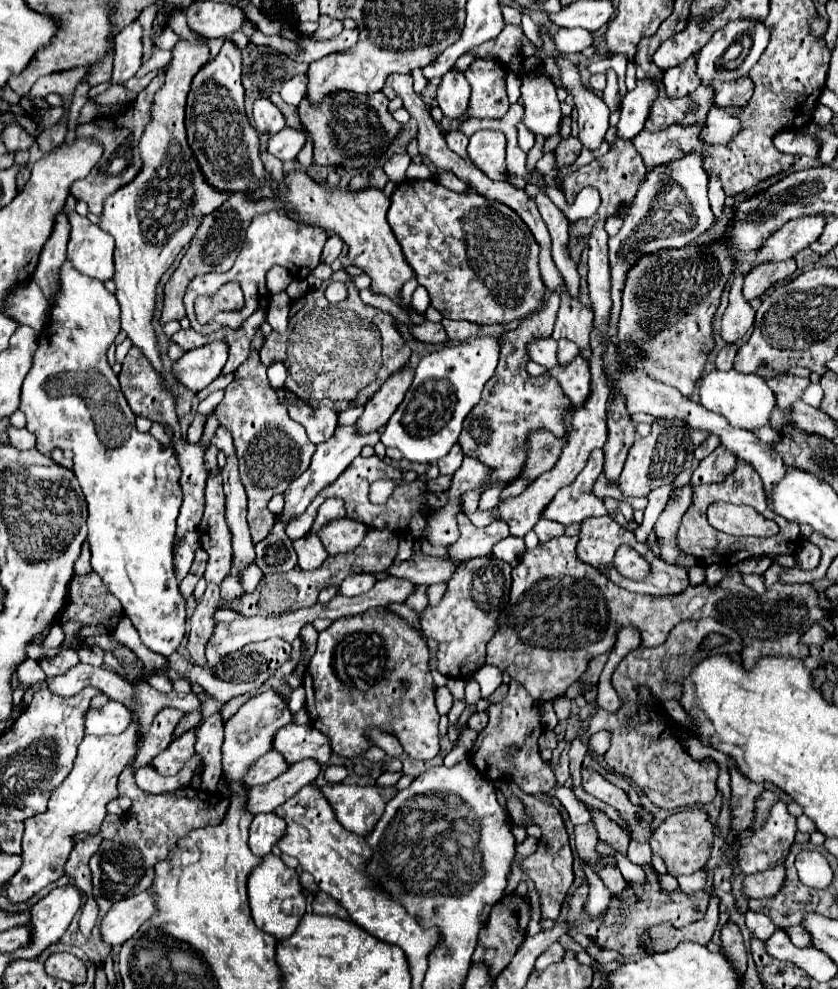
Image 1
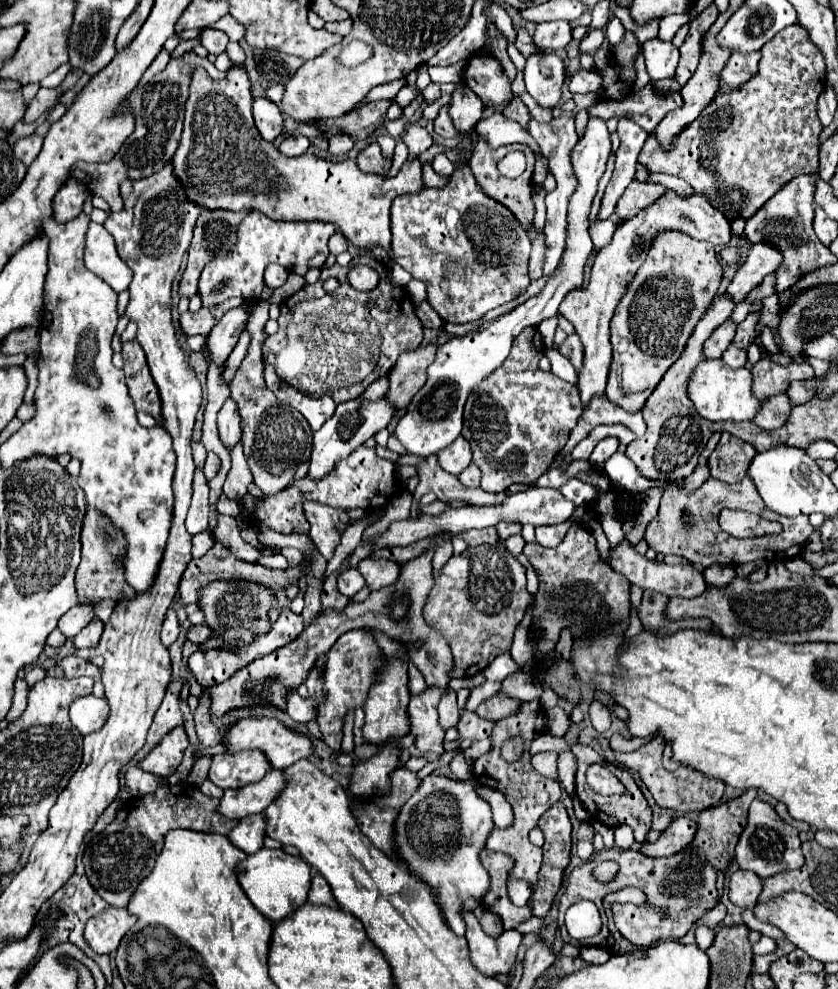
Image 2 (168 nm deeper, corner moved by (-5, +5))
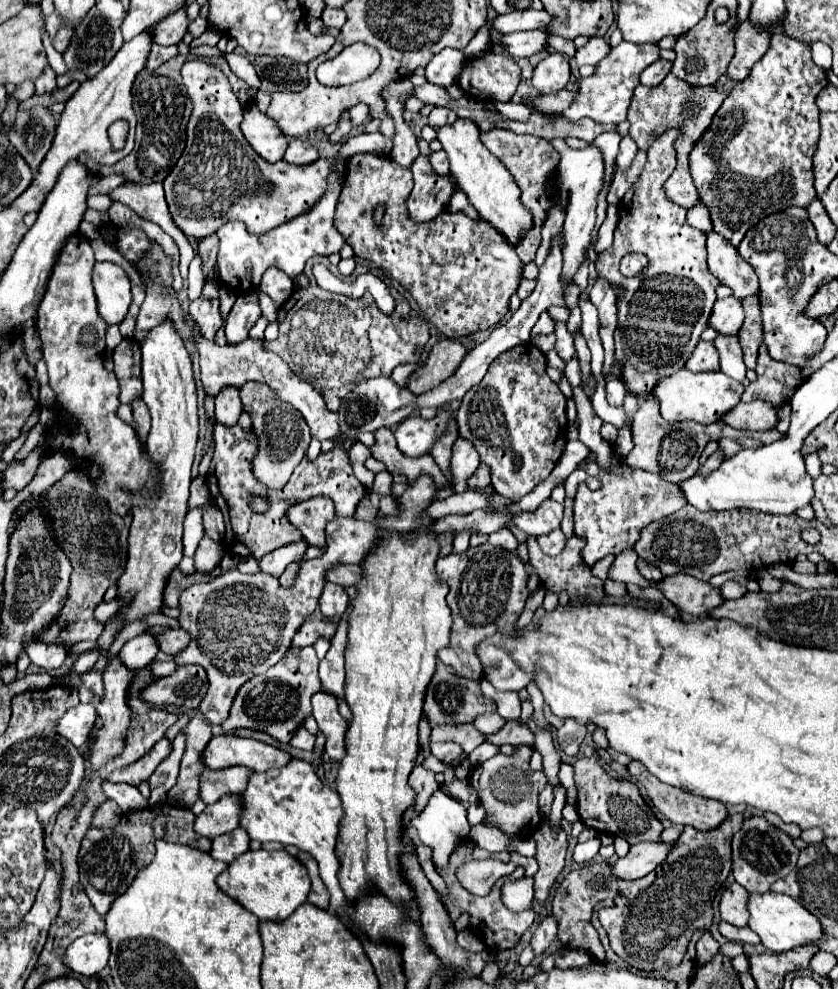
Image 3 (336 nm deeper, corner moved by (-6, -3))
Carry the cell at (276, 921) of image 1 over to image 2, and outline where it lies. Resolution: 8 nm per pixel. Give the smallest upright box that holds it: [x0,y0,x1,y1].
[237,849,311,921]

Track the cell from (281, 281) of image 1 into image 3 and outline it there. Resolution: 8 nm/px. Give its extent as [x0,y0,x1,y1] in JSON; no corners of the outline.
[258,267,294,307]

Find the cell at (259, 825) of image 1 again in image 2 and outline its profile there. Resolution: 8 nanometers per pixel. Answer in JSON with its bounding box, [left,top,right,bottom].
[229,813,267,855]

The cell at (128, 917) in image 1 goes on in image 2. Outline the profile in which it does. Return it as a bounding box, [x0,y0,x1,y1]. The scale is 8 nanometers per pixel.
[85,907,135,953]

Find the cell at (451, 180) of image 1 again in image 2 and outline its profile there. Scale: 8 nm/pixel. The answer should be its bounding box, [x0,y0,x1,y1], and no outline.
[433,155,455,177]

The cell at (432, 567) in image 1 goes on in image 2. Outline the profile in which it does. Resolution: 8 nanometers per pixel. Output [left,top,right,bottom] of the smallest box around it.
[359,557,401,591]

